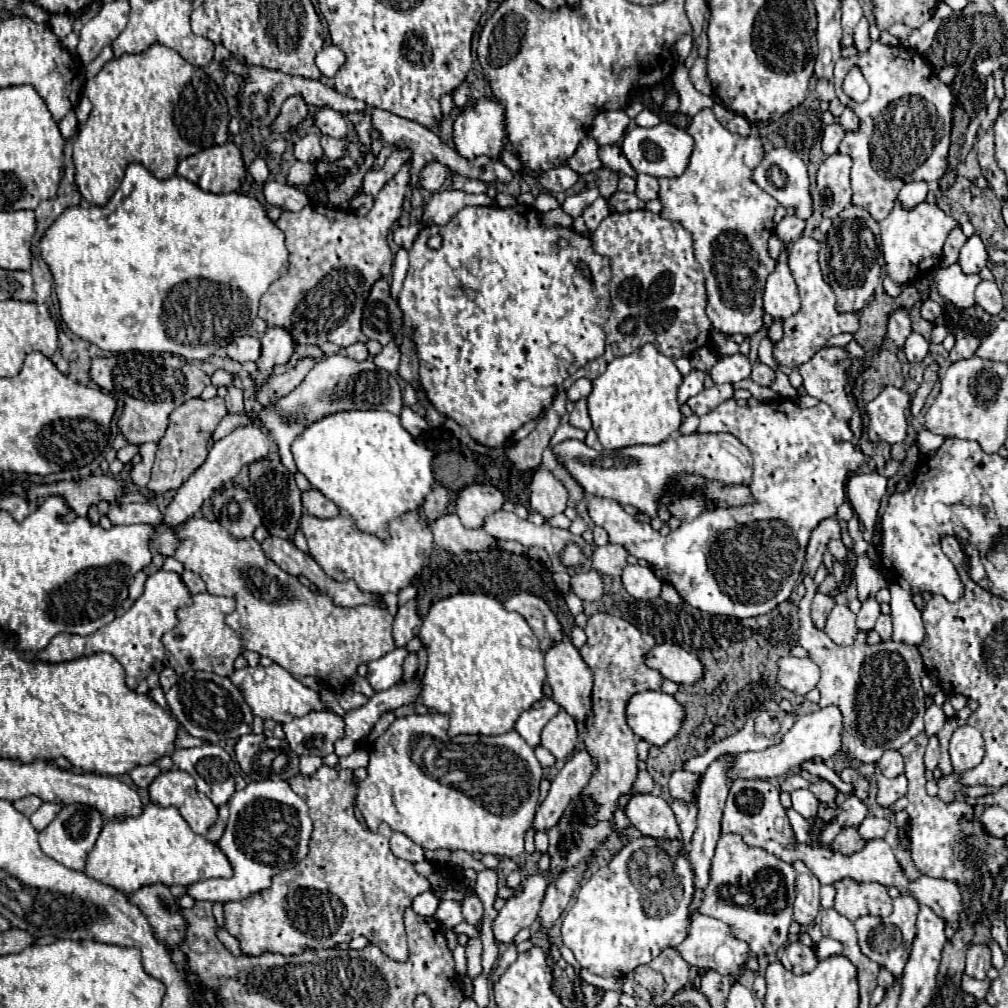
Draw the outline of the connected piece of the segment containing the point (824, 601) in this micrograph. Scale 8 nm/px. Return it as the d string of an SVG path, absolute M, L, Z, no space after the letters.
M817 592L815 598L813 598L813 606L811 606L811 618L815 622L817 628L823 628L825 626L825 620L831 612L831 608L835 606L835 598L829 596L829 594L823 594L823 592Z

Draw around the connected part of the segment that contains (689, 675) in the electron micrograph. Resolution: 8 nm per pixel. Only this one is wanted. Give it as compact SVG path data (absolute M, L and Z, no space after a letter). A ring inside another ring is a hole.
M657 644L647 656L647 666L659 670L667 680L689 686L705 674L701 660L677 644Z

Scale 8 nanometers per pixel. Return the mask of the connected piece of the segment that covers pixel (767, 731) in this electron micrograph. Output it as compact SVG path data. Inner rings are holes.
M765 702L765 704L761 704L761 708L757 708L757 710L751 714L751 718L747 720L747 724L745 724L743 730L739 730L737 734L733 734L733 736L729 736L729 738L725 738L725 740L719 740L719 742L713 744L705 754L695 756L695 758L691 758L689 762L685 762L685 770L695 772L695 774L701 776L701 774L709 768L709 764L711 764L713 760L717 760L721 754L747 752L747 750L763 750L763 748L767 748L767 746L773 746L773 744L777 744L777 742L781 740L781 736L795 724L795 720L797 720L797 716L783 712L777 702Z

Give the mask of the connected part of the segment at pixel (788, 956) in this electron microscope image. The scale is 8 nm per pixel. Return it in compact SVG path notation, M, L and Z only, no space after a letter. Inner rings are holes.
M791 942L785 946L783 954L781 954L781 964L791 970L793 974L807 974L817 966L817 956L813 952L813 948L803 946L801 942Z

